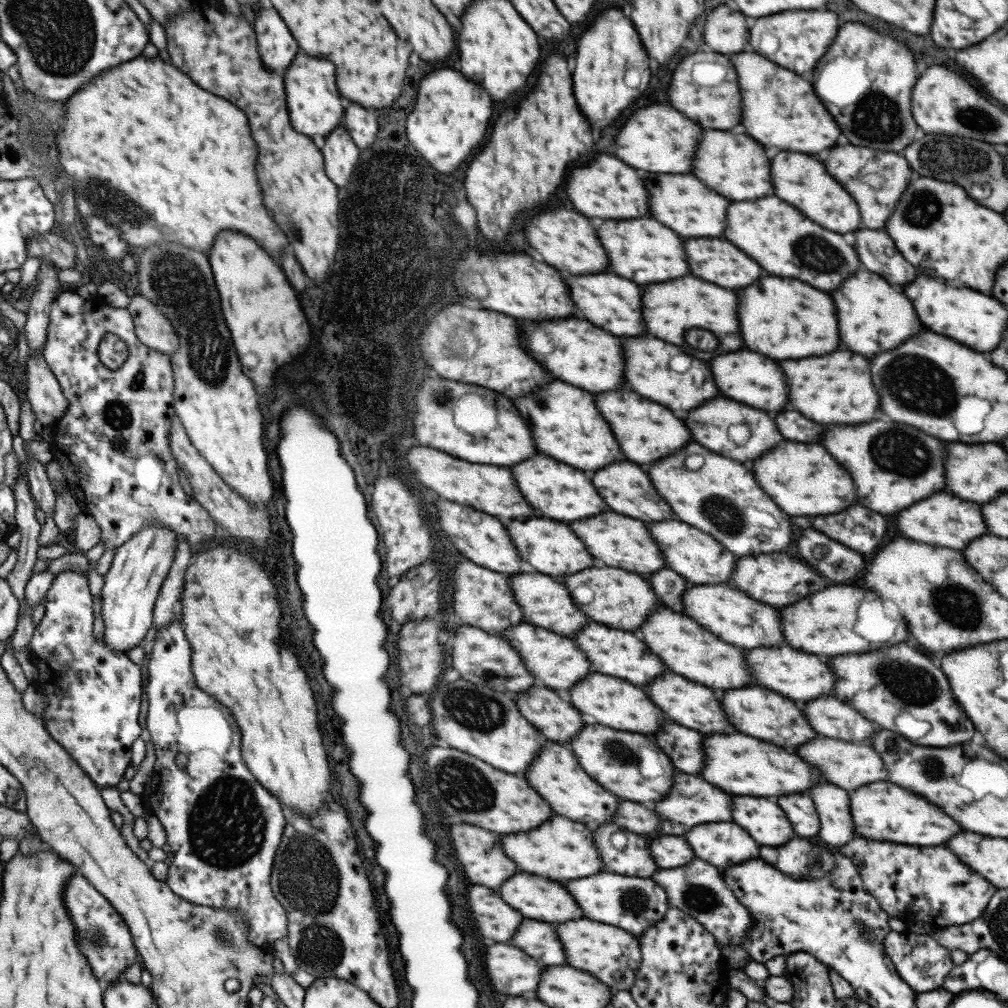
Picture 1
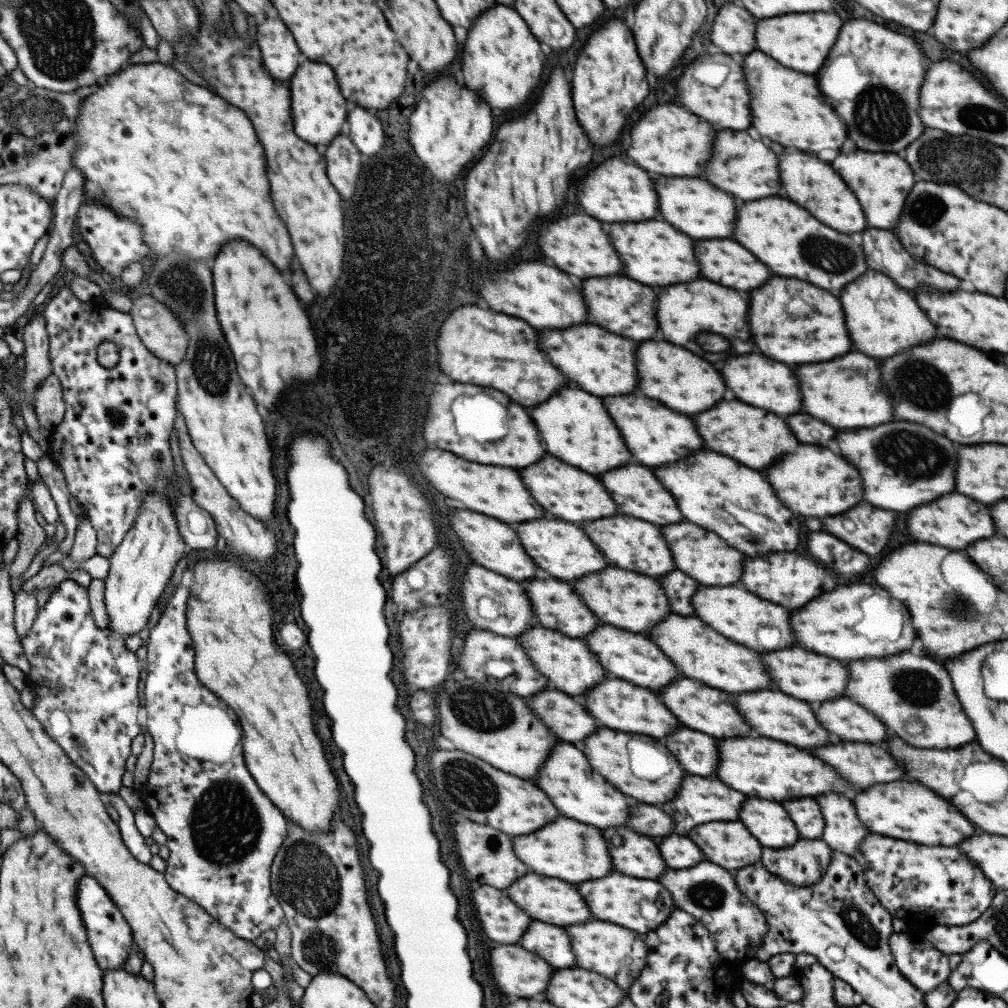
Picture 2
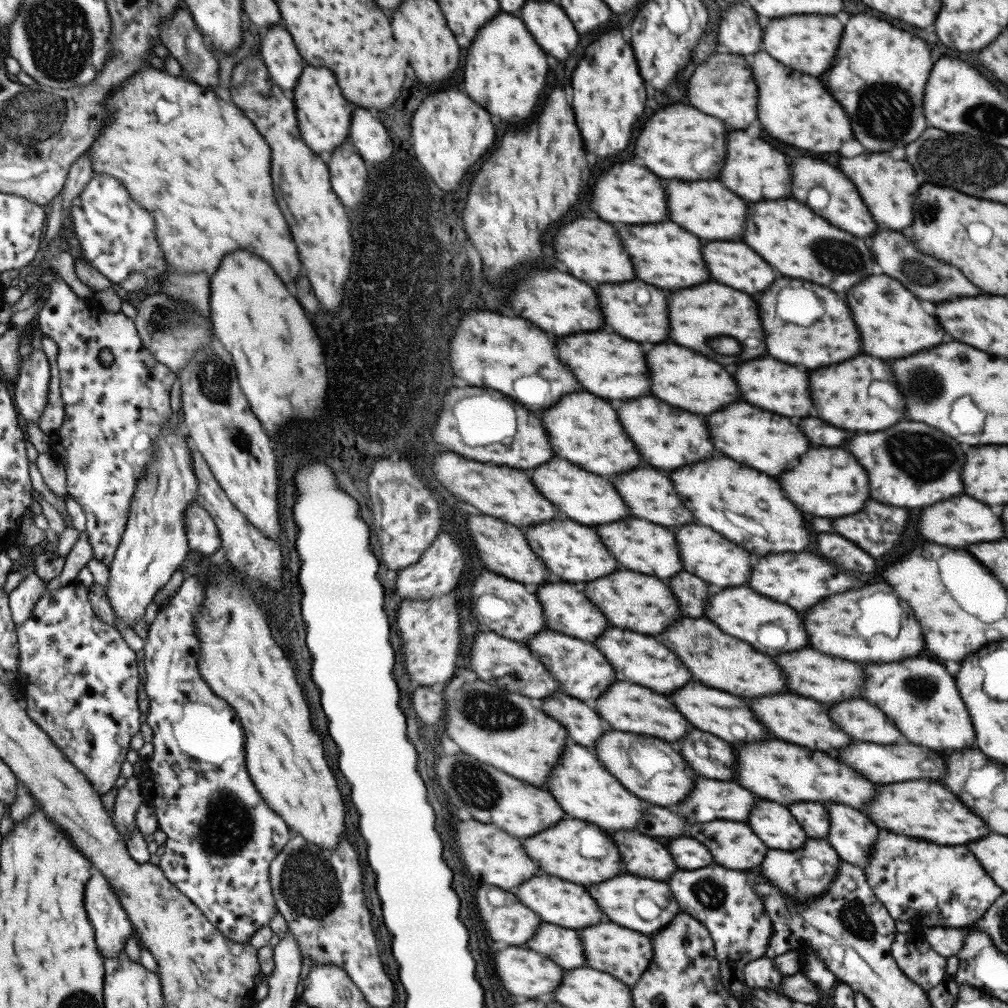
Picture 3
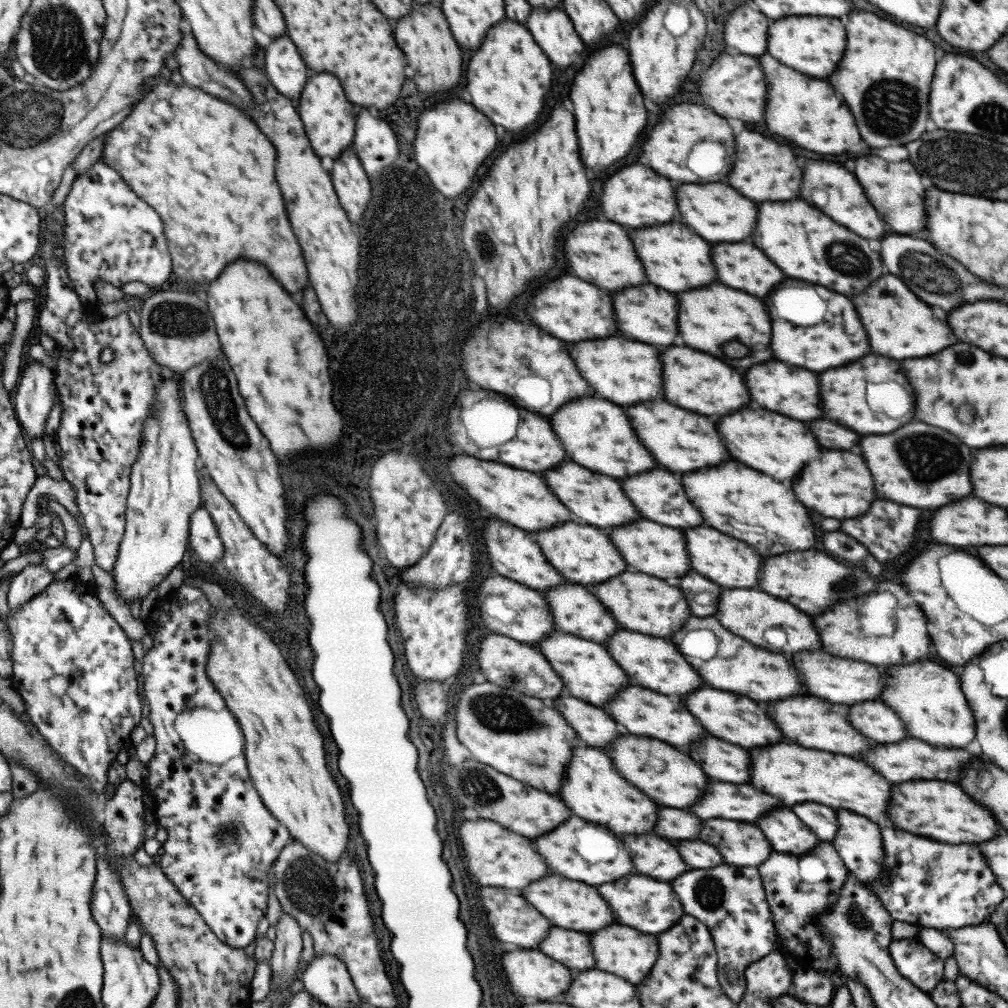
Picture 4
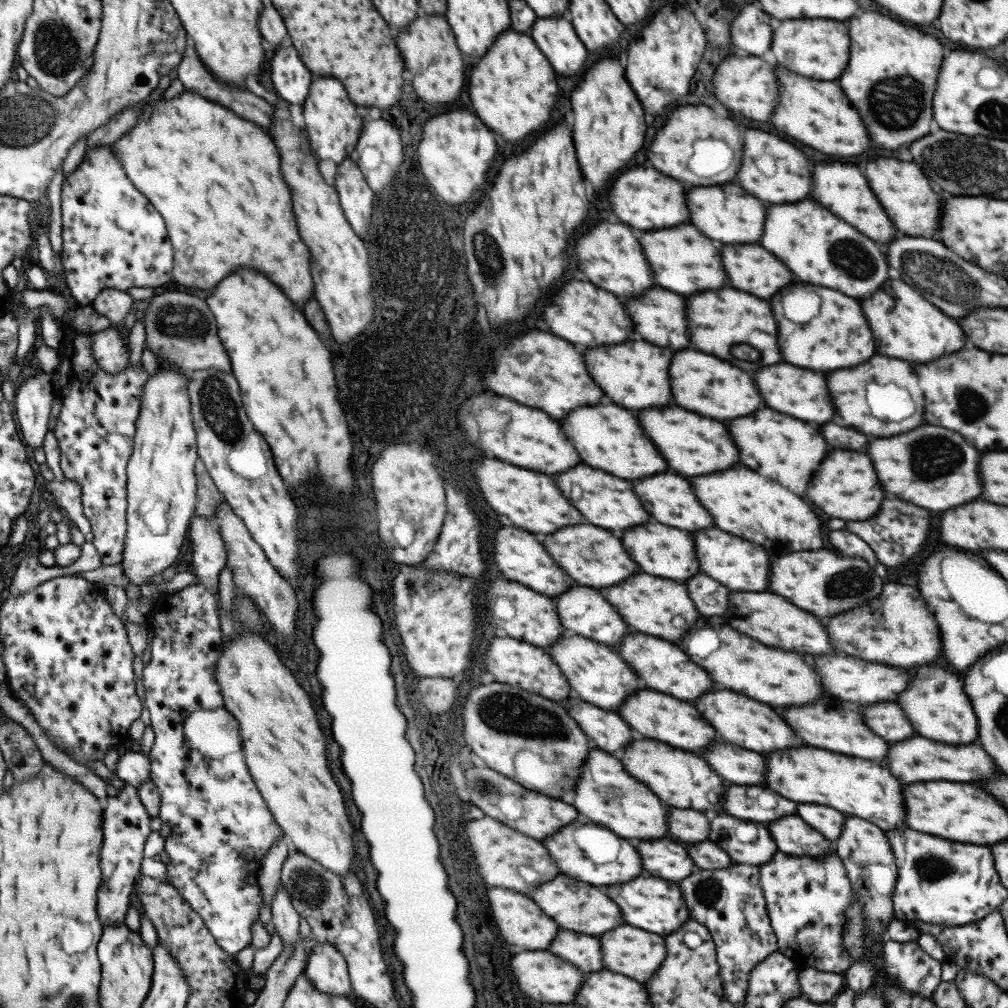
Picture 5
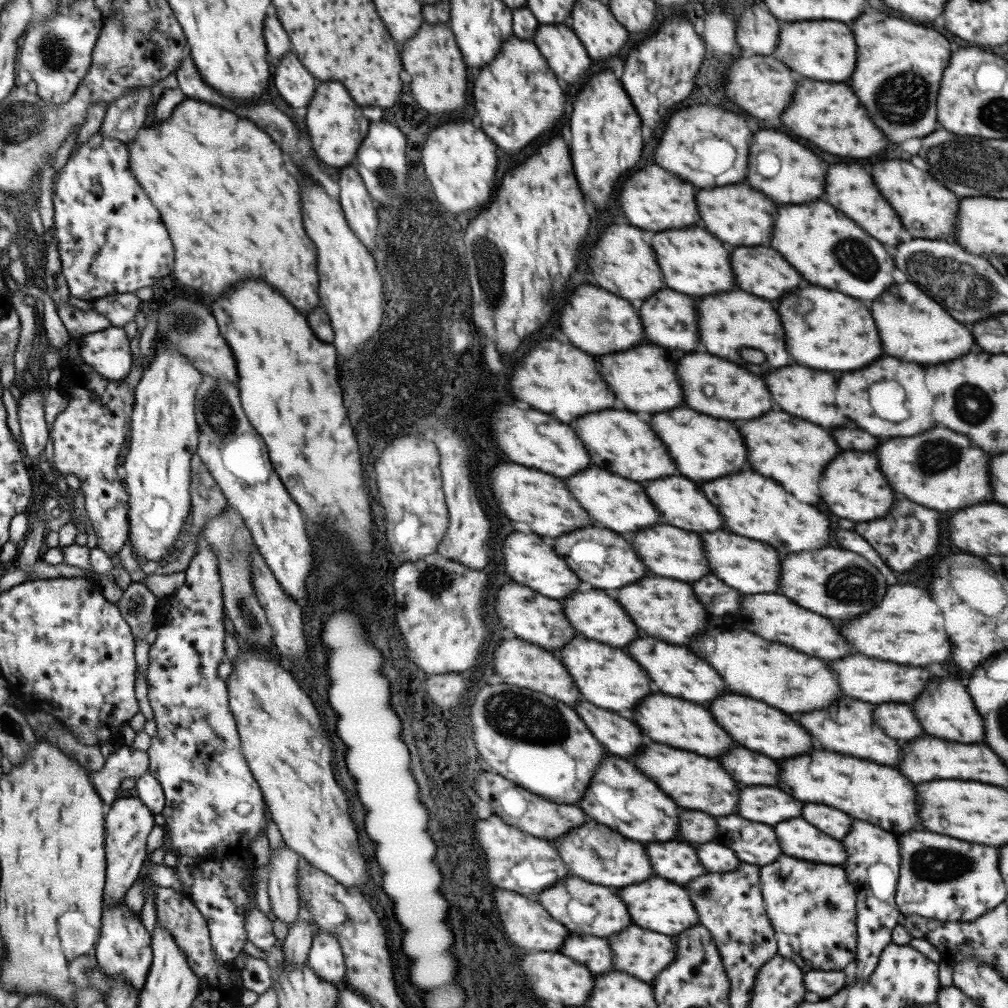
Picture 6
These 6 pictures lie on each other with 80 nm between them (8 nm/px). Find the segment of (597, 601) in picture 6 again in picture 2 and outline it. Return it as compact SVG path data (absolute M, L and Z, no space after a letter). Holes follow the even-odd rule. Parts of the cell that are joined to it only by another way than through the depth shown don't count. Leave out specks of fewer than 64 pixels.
M547 578L547 580L527 580L525 592L527 598L531 602L531 610L535 620L549 630L567 634L569 638L581 638L587 632L591 632L597 626L597 618L583 606L583 602L579 600L579 596L571 590L569 584L561 584L555 578Z

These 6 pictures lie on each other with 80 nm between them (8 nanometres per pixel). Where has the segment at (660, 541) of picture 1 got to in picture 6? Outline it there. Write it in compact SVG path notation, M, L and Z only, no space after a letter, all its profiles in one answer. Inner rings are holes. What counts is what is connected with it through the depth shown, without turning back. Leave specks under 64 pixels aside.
M723 530L699 534L703 538L703 552L707 554L707 566L711 574L715 574L723 584L735 588L743 594L771 594L777 592L779 578L779 558L777 552L761 542L753 542L749 538L739 538L735 534L727 534Z

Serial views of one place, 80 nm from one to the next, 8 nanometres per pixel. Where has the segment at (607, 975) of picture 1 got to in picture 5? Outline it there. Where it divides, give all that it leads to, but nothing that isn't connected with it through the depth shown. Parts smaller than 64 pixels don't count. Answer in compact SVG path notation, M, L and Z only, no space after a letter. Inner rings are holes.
M617 926L599 936L603 966L611 972L623 974L635 982L644 983L658 969L658 964L663 960L665 946L663 936L655 936L643 930L635 930L633 926Z

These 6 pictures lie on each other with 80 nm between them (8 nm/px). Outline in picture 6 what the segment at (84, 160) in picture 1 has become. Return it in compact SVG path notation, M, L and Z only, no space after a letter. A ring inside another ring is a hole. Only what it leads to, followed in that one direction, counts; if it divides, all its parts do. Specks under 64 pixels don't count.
M191 97L181 101L165 126L141 129L130 147L133 167L143 190L159 206L170 237L174 241L176 260L174 275L179 283L209 295L225 294L233 284L255 278L271 282L279 294L287 294L299 310L309 312L320 304L317 294L319 278L315 274L315 245L301 230L299 186L287 174L281 150L251 120L243 120L229 110L215 108Z

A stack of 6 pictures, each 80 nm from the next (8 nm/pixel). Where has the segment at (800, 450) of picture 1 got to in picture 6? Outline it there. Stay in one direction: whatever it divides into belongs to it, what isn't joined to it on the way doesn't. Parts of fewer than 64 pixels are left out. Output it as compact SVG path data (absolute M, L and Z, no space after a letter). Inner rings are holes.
M841 452L827 464L823 478L819 478L819 498L837 518L867 522L887 514L893 502L893 492L877 468L875 456L865 452Z

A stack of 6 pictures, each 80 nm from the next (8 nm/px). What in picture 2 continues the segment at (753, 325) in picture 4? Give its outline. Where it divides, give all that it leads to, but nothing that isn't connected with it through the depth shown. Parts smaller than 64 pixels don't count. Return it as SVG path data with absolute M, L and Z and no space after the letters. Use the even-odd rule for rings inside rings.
M691 280L691 282L683 282L675 286L663 286L657 290L655 318L657 318L657 328L663 334L663 340L677 344L709 362L721 362L729 356L737 356L737 354L745 354L753 350L745 316L747 316L745 298L741 298L735 290L717 286L707 280ZM703 330L723 336L729 342L729 350L719 352L719 356L703 354L703 350L693 342L693 336Z

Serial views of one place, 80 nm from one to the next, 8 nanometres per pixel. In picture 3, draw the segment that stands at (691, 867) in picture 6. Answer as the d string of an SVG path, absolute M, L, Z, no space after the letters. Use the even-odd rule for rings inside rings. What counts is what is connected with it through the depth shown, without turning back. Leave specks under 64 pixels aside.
M619 830L613 842L619 850L625 872L629 874L651 880L665 880L677 870L663 844L635 830Z

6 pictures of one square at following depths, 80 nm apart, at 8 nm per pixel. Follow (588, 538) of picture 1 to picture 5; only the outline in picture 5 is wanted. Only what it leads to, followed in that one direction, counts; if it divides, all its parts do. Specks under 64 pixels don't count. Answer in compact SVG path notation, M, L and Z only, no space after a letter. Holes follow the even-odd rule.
M649 520L645 524L623 530L619 540L623 544L623 550L629 554L629 558L645 574L659 576L659 578L677 578L677 580L685 580L685 578L691 578L693 574L699 574L699 568L695 562L693 540L691 540L691 534L687 534L687 532L675 530L671 526L661 526L661 524Z

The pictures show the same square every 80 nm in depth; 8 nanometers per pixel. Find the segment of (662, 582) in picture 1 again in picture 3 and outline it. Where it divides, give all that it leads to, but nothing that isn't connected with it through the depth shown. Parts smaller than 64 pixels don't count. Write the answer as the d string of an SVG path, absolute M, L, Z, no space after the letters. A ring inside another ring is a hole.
M679 572L669 580L669 588L679 602L683 616L701 616L703 604L707 596L707 586L703 580L695 578L693 574Z

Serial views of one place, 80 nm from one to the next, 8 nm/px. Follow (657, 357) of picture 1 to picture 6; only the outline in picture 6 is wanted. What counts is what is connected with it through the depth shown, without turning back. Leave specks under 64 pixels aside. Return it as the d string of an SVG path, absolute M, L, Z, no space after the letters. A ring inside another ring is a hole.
M685 354L677 364L677 374L685 406L695 412L725 420L751 420L771 410L769 394L765 390L763 380L717 356Z

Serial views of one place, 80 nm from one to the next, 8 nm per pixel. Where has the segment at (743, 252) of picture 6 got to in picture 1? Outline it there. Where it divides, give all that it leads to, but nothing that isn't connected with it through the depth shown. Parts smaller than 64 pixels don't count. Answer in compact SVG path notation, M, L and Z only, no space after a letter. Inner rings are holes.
M689 238L689 240L683 240L683 250L685 250L685 258L687 258L687 264L693 276L707 280L711 284L723 286L723 288L743 288L755 282L755 278L763 274L763 270L759 270L759 266L751 262L751 258L743 256L743 252L731 246L727 240Z

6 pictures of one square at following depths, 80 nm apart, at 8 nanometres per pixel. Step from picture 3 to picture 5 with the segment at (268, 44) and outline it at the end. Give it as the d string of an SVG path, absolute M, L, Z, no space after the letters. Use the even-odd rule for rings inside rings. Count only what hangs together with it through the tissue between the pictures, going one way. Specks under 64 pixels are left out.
M277 46L269 58L269 70L269 78L277 94L283 94L289 104L303 105L311 84L311 74L301 64L293 46Z

